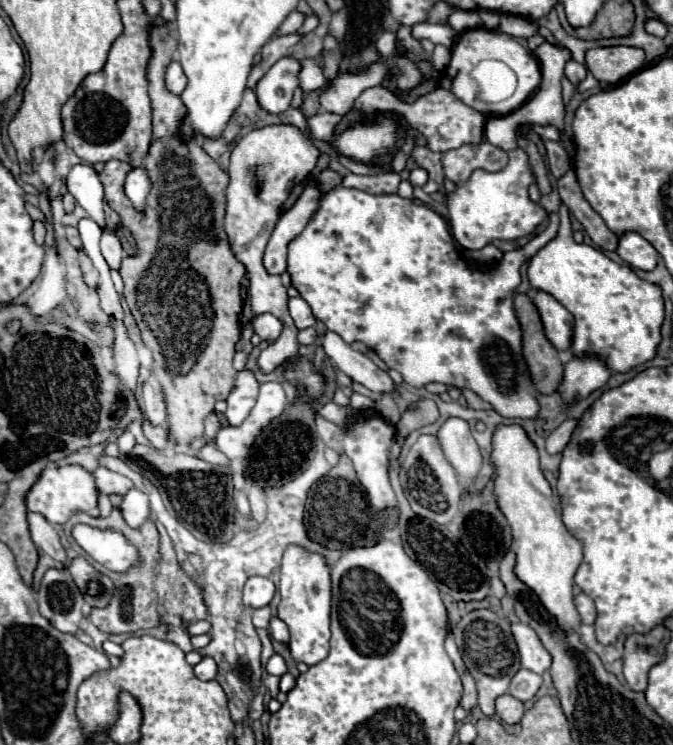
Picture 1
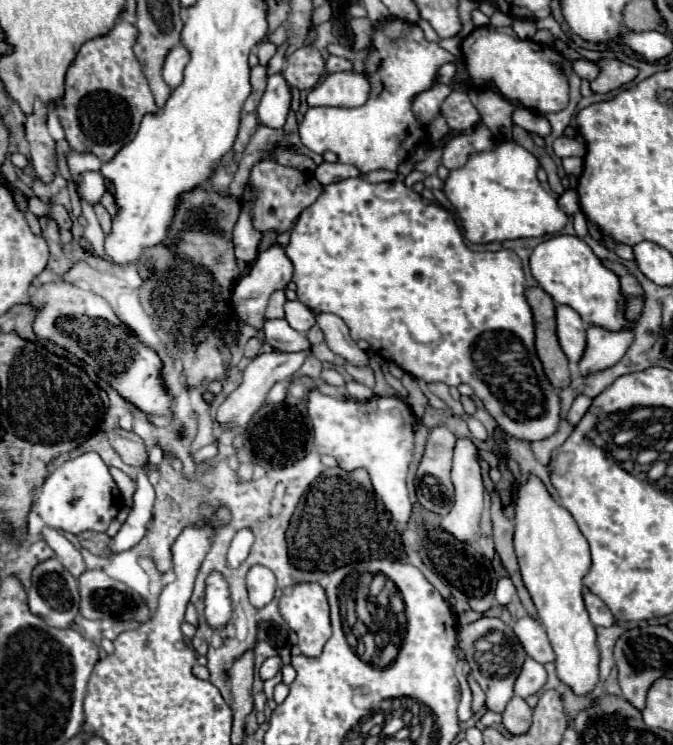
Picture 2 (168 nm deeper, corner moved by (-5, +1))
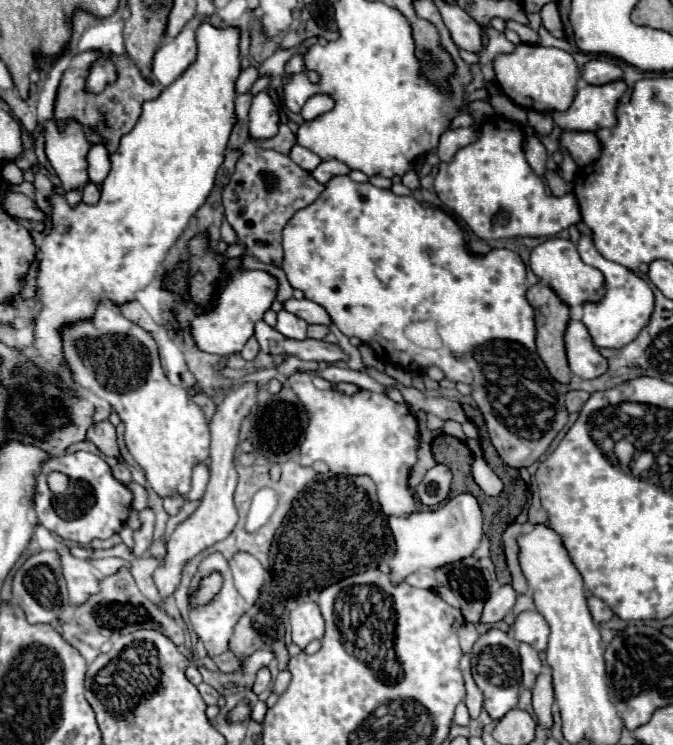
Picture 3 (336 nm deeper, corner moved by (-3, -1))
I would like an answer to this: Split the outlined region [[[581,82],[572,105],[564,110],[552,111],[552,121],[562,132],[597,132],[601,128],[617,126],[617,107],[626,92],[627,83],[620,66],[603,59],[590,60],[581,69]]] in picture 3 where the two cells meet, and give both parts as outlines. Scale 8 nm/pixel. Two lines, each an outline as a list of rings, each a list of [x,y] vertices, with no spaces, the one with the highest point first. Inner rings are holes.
[[[603,59],[590,60],[581,69],[582,84],[602,85],[624,79],[620,66]]]
[[[625,79],[602,85],[580,84],[572,105],[563,112],[552,111],[552,121],[562,132],[595,133],[601,128],[614,128],[617,126],[617,107],[626,89]]]

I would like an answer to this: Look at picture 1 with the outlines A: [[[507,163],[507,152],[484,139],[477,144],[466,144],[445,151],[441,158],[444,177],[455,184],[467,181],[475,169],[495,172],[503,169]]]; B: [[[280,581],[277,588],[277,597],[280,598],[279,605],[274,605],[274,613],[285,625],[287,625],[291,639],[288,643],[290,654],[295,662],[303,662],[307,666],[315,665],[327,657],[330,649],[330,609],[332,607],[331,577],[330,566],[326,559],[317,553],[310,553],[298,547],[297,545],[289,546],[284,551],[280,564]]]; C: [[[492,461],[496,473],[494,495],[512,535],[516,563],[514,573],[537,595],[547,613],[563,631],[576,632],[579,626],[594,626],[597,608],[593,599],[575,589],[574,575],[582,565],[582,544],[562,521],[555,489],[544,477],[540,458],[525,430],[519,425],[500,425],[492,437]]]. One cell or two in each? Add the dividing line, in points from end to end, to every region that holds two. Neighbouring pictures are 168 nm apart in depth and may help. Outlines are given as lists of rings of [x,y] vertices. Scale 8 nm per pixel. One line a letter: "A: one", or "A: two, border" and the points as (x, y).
A: one
B: one
C: two, border (575, 592), (573, 602), (582, 623)

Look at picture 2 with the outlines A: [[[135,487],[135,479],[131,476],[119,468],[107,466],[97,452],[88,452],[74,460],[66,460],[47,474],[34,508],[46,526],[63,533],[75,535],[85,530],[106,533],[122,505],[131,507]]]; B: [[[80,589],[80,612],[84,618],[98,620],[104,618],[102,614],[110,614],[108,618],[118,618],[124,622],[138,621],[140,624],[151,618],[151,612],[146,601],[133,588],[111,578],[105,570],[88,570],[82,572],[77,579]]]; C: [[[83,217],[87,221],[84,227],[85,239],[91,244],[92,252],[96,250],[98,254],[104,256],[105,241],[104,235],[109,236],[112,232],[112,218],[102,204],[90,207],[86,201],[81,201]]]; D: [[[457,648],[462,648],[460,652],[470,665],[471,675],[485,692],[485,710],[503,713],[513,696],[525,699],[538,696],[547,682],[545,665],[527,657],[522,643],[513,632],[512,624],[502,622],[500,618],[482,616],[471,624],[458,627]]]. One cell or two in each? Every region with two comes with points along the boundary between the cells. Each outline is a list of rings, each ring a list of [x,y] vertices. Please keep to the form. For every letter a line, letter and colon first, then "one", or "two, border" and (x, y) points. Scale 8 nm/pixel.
A: two, border (109, 467), (108, 471), (124, 503)
B: one
C: two, border (94, 207), (93, 211), (97, 222), (105, 234)
D: two, border (527, 657), (512, 687), (515, 695)

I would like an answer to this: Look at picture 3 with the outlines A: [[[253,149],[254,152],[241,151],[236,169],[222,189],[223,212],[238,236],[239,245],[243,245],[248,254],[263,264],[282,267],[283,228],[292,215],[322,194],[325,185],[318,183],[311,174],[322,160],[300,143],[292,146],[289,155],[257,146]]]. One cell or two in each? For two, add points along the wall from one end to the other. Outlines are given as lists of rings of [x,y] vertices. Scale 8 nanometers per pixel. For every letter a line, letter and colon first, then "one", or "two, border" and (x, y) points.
A: two, border (289, 154), (293, 161), (310, 173)

